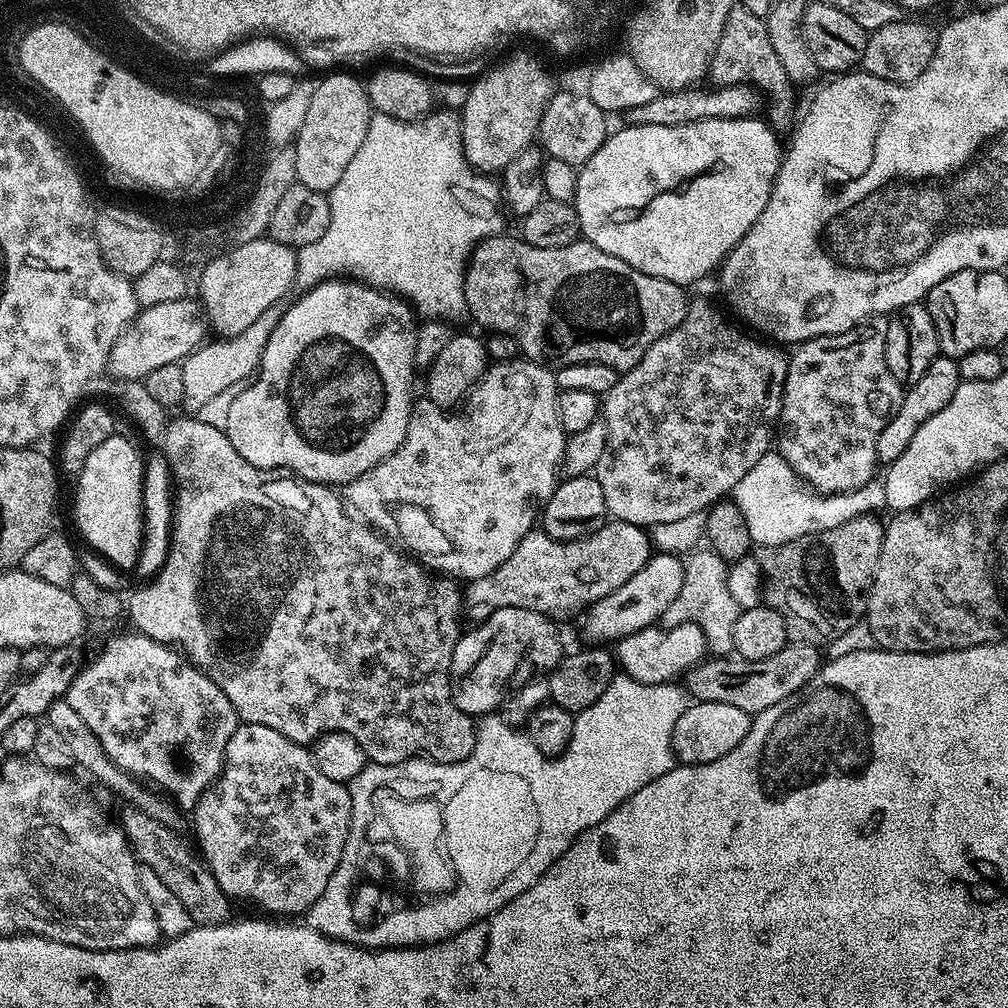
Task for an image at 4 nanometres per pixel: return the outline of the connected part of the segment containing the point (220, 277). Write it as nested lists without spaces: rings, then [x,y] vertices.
[[[261,238],[256,241],[246,242],[242,250],[235,252],[235,255],[228,256],[228,259],[216,261],[208,269],[205,277],[205,300],[204,311],[212,332],[239,332],[245,325],[251,324],[252,320],[264,308],[270,310],[277,307],[288,290],[292,290],[296,283],[296,252],[289,244],[283,244],[271,238]]]

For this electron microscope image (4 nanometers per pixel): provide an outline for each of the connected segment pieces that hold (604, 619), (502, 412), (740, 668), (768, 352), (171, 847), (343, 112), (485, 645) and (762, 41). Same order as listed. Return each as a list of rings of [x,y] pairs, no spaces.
[[[671,552],[652,555],[646,566],[642,566],[642,570],[638,570],[638,574],[630,578],[630,582],[622,582],[618,590],[606,594],[606,598],[602,598],[587,609],[588,636],[592,639],[589,641],[615,642],[638,634],[638,630],[643,628],[653,627],[664,617],[670,602],[678,598],[678,590],[682,590],[683,577],[684,560],[679,555]]]
[[[517,358],[493,363],[485,371],[479,383],[467,393],[467,403],[470,402],[472,405],[461,416],[456,413],[456,410],[441,408],[433,400],[413,399],[412,417],[408,423],[406,438],[402,438],[402,446],[398,446],[398,450],[394,450],[394,454],[390,454],[382,462],[378,462],[378,466],[366,470],[366,474],[362,474],[358,479],[343,485],[343,499],[350,505],[353,513],[359,514],[377,532],[387,536],[401,549],[407,550],[433,573],[459,578],[464,582],[482,578],[486,574],[498,570],[498,566],[502,566],[502,562],[506,562],[506,558],[510,558],[510,554],[514,554],[518,542],[522,542],[522,538],[526,538],[526,534],[533,531],[532,516],[539,517],[542,506],[554,494],[564,463],[564,441],[566,439],[564,427],[558,418],[557,395],[558,389],[553,369],[543,364],[536,364],[527,358]]]
[[[789,642],[782,650],[778,650],[778,654],[770,654],[770,658],[761,660],[708,658],[687,677],[687,680],[689,679],[687,691],[693,697],[696,695],[697,701],[726,702],[730,708],[755,714],[774,706],[774,702],[782,702],[796,692],[801,692],[819,670],[822,663],[820,656],[821,649],[814,644]]]
[[[693,299],[686,310],[686,318],[682,318],[682,322],[678,322],[678,326],[670,330],[670,334],[658,338],[658,342],[654,342],[654,346],[650,346],[650,350],[642,354],[638,366],[634,366],[629,372],[623,373],[622,378],[617,379],[616,384],[602,400],[606,450],[602,450],[602,458],[598,458],[598,466],[594,473],[598,486],[602,486],[609,517],[645,530],[651,530],[662,522],[690,518],[690,514],[701,514],[711,508],[716,501],[725,499],[732,488],[738,486],[742,478],[746,478],[746,473],[754,470],[754,466],[758,466],[758,458],[768,453],[771,445],[768,443],[771,440],[773,443],[774,440],[774,429],[780,418],[780,402],[784,399],[784,379],[788,373],[790,356],[783,347],[772,342],[765,343],[763,339],[752,336],[743,336],[734,325],[728,324],[727,318],[710,301]]]
[[[128,806],[125,809],[120,820],[118,819],[118,824],[128,837],[128,843],[132,845],[137,861],[143,867],[154,870],[154,874],[158,874],[158,878],[162,878],[162,882],[170,886],[174,898],[178,898],[178,902],[186,906],[197,925],[229,923],[234,916],[233,901],[224,893],[222,886],[218,886],[214,874],[198,855],[197,849],[193,845],[191,848],[179,836],[181,833],[177,829],[158,822],[158,818],[150,818],[150,814],[146,814],[140,808]]]
[[[336,72],[324,81],[319,81],[314,90],[314,98],[310,98],[310,111],[306,113],[306,122],[302,122],[302,130],[296,138],[296,178],[299,183],[305,184],[315,192],[329,193],[346,174],[346,166],[358,154],[358,146],[362,146],[362,138],[366,138],[368,127],[372,121],[374,109],[368,101],[368,90],[352,76],[344,72]]]
[[[503,608],[490,614],[487,620],[477,623],[473,632],[463,633],[454,646],[452,659],[452,700],[458,710],[473,718],[495,713],[516,689],[541,674],[551,672],[561,658],[562,649],[560,636],[548,620],[551,619],[543,612],[525,608]]]
[[[739,6],[733,7],[722,30],[722,38],[712,55],[712,62],[708,66],[708,76],[713,80],[711,83],[716,86],[751,84],[753,88],[763,93],[767,100],[766,112],[768,108],[769,116],[767,119],[773,128],[783,130],[788,123],[789,125],[793,123],[792,107],[796,104],[796,96],[792,93],[794,91],[792,79],[788,77],[786,70],[782,70],[782,61],[778,59],[778,54],[770,42],[767,23],[761,17],[750,14],[750,10]]]

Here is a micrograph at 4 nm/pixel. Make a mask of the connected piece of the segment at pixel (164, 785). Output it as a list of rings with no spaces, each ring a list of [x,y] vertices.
[[[128,630],[125,636],[110,637],[104,649],[81,668],[66,699],[74,714],[78,714],[78,718],[90,726],[94,738],[102,742],[104,753],[123,772],[141,781],[151,782],[181,810],[195,809],[200,795],[220,777],[224,769],[226,742],[230,742],[230,734],[234,734],[238,723],[230,698],[226,698],[215,682],[183,652],[135,630]]]

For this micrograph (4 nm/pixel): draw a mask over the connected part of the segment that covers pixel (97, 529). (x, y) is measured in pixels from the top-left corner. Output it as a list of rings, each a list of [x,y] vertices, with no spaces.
[[[113,434],[97,446],[86,458],[86,466],[82,466],[79,476],[75,477],[76,505],[72,512],[76,515],[76,528],[80,536],[89,544],[96,556],[103,558],[108,564],[120,570],[135,569],[139,560],[140,547],[143,544],[143,480],[145,457],[121,434]]]

